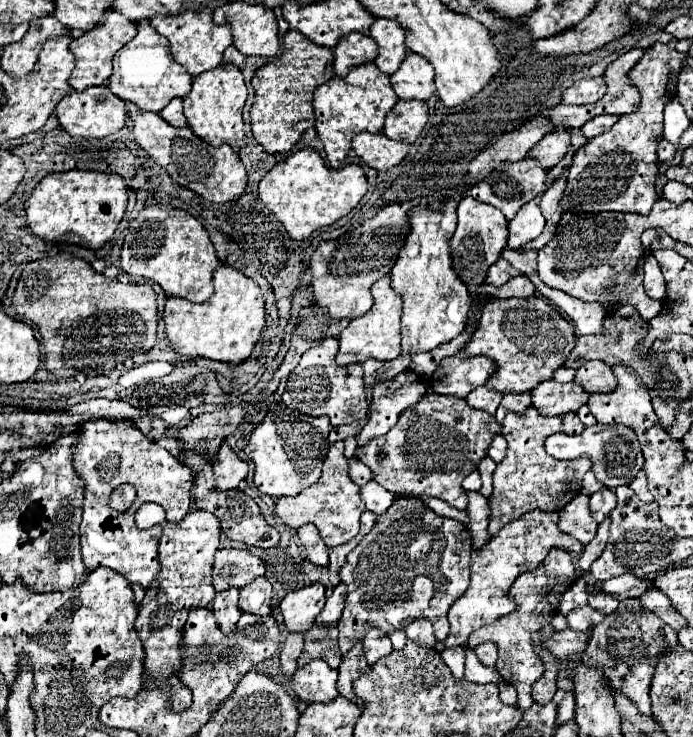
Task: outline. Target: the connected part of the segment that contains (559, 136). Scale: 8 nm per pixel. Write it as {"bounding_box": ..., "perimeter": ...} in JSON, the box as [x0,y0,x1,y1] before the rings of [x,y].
{"bounding_box":[528,130,572,168],"perimeter":[[[552,130],[528,154],[536,162],[540,162],[544,168],[552,168],[566,156],[568,146],[570,146],[570,138],[572,136],[568,130]]]}

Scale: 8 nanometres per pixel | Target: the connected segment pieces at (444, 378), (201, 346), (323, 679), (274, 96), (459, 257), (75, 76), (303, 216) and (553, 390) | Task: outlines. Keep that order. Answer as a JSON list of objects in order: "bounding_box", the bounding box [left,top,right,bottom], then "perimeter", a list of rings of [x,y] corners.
[{"bounding_box":[430,354,494,398],"perimeter":[[[454,354],[454,356],[448,356],[440,362],[440,366],[436,368],[436,372],[432,374],[430,378],[430,386],[436,394],[446,394],[446,396],[456,396],[456,398],[466,398],[468,392],[472,392],[474,388],[482,386],[490,374],[494,372],[494,362],[484,358],[484,356],[462,356],[462,354]]]},{"bounding_box":[164,264,264,362],"perimeter":[[[222,264],[214,272],[214,294],[206,302],[190,302],[178,296],[166,298],[164,324],[170,346],[182,356],[204,356],[220,362],[242,362],[250,356],[264,328],[264,296],[260,286],[238,268]]]},{"bounding_box":[292,660,338,704],"perimeter":[[[312,660],[310,664],[298,668],[292,676],[294,694],[312,704],[312,702],[330,702],[338,696],[336,690],[336,670],[322,660]]]},{"bounding_box":[250,30,334,154],"perimeter":[[[288,30],[284,34],[280,56],[254,72],[252,88],[256,92],[256,100],[250,108],[250,124],[254,140],[268,154],[288,154],[300,136],[316,124],[312,112],[312,92],[334,76],[332,64],[334,54],[330,48],[306,40],[296,30]]]},{"bounding_box":[450,196,508,288],"perimeter":[[[464,196],[458,204],[458,226],[454,236],[450,238],[452,246],[452,260],[454,260],[454,270],[462,280],[468,284],[468,288],[476,288],[484,284],[488,268],[498,260],[500,252],[504,250],[508,240],[508,220],[506,216],[480,200],[474,200],[470,196]]]},{"bounding_box":[70,10,138,90],"perimeter":[[[110,10],[110,12],[106,12],[102,24],[96,24],[90,32],[84,32],[82,36],[74,38],[72,44],[70,44],[70,50],[76,56],[76,66],[74,66],[72,76],[70,76],[70,86],[74,90],[84,90],[88,86],[104,84],[110,78],[110,74],[112,74],[112,58],[114,58],[114,54],[126,42],[130,42],[136,36],[136,30],[138,30],[136,22],[126,20],[122,14]]]},{"bounding_box":[258,148,368,240],"perimeter":[[[302,148],[296,154],[290,154],[286,160],[278,162],[270,172],[266,172],[266,176],[258,184],[260,200],[284,224],[290,238],[294,238],[294,240],[306,240],[314,230],[334,224],[338,218],[346,216],[364,198],[366,192],[368,192],[368,182],[366,182],[364,170],[358,164],[348,164],[338,170],[328,168],[324,164],[322,156],[314,148]]]},{"bounding_box":[532,380,588,416],"perimeter":[[[546,380],[538,384],[532,392],[532,404],[538,408],[542,416],[556,416],[566,412],[576,412],[588,400],[588,392],[576,382],[558,384],[554,380]]]}]

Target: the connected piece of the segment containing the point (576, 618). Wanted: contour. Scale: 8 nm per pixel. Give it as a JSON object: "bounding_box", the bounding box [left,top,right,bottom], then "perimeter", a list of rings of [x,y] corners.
{"bounding_box":[566,606,606,636],"perimeter":[[[590,606],[576,608],[574,612],[570,612],[570,614],[566,616],[570,628],[574,628],[576,632],[588,632],[588,636],[592,634],[592,628],[596,628],[598,622],[604,620],[604,618],[606,618],[606,614],[590,608]]]}

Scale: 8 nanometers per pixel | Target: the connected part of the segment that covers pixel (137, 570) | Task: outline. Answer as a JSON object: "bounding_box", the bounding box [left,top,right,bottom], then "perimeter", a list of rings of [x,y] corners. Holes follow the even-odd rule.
{"bounding_box":[74,420,194,588],"perimeter":[[[88,420],[82,424],[82,436],[74,450],[74,468],[84,478],[84,516],[80,524],[82,540],[82,560],[86,568],[108,566],[120,572],[130,584],[140,584],[148,588],[160,572],[158,562],[158,542],[162,538],[162,528],[154,526],[150,530],[140,530],[134,524],[134,512],[142,502],[160,502],[166,508],[166,520],[178,522],[190,510],[190,486],[194,482],[192,470],[180,464],[176,456],[148,440],[132,424],[118,424],[110,420]],[[120,484],[132,484],[136,488],[136,500],[126,512],[114,512],[108,506],[110,494]]]}

